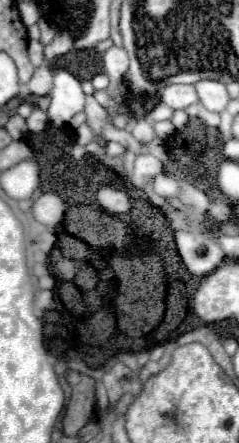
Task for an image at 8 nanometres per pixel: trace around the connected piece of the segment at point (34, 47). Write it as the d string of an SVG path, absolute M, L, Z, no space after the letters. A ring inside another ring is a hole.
M37 40L29 42L29 58L35 66L39 66L43 62L43 44L41 42L37 42Z

